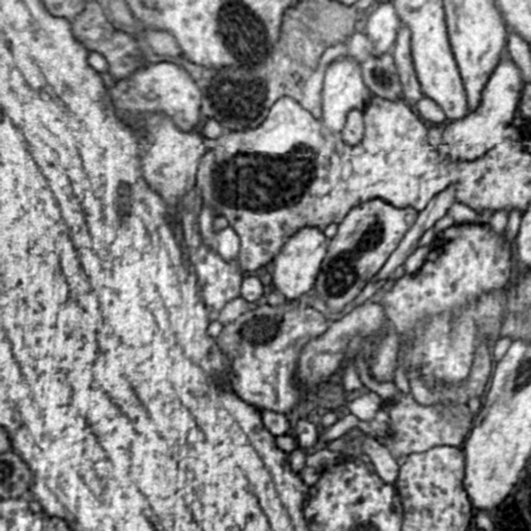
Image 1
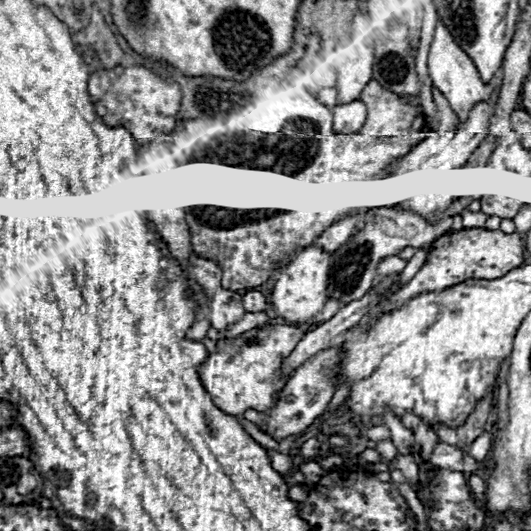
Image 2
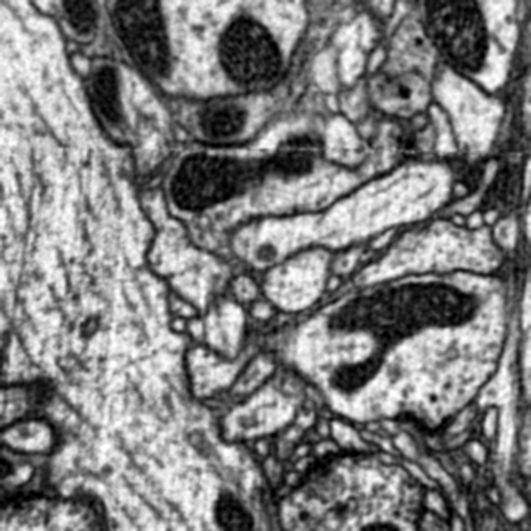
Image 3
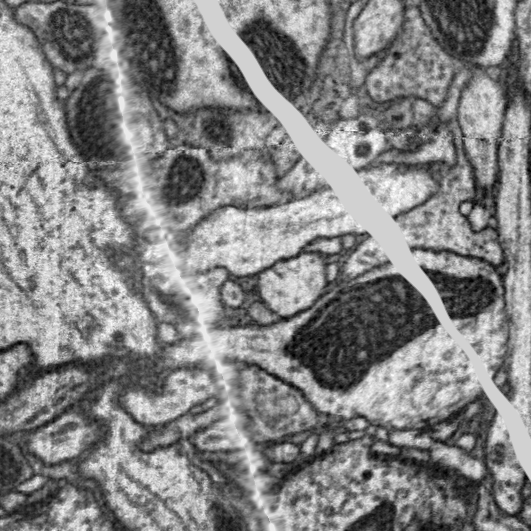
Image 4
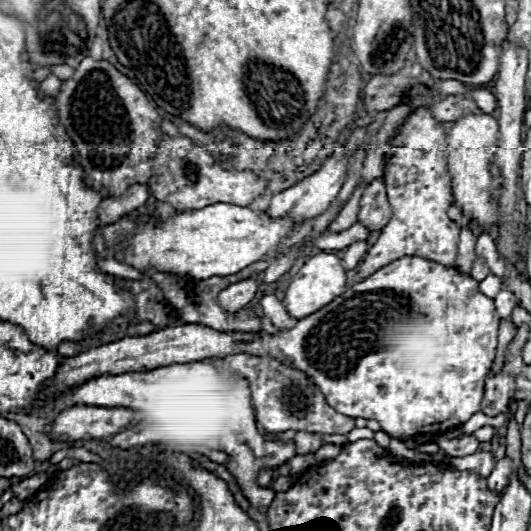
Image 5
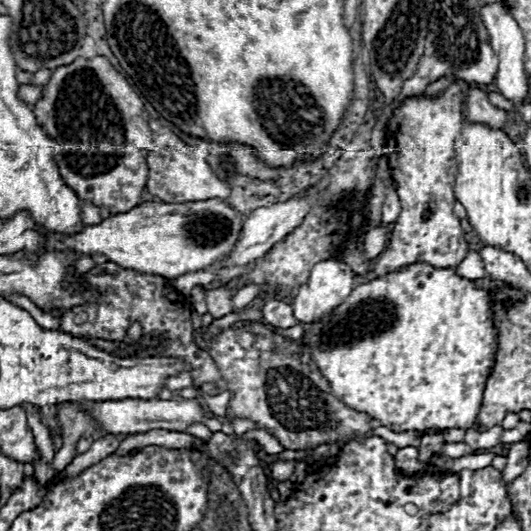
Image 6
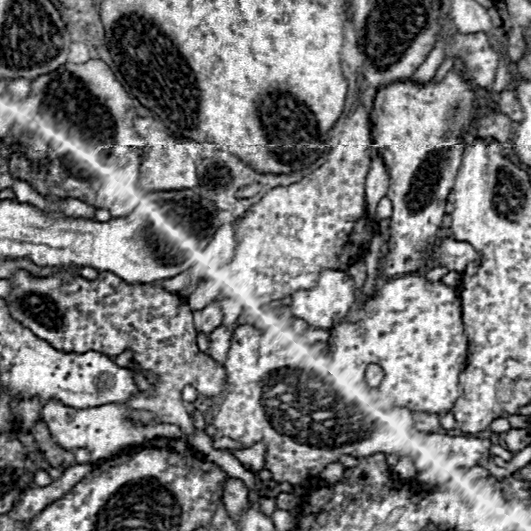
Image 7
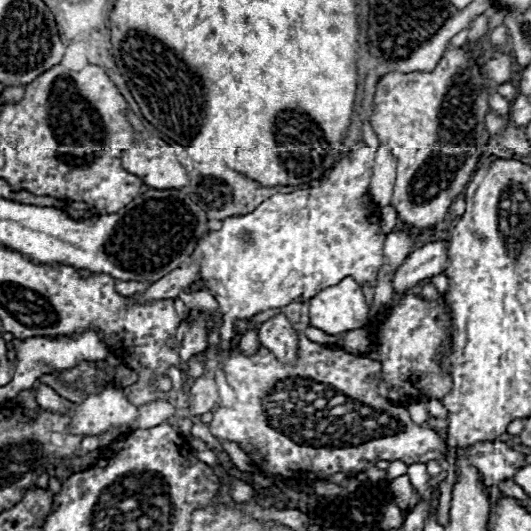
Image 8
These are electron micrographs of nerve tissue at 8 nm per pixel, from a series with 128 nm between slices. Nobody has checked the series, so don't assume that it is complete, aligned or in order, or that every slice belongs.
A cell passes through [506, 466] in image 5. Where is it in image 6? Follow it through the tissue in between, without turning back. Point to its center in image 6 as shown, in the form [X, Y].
[519, 459]

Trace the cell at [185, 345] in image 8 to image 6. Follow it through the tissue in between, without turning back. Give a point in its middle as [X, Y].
[220, 301]

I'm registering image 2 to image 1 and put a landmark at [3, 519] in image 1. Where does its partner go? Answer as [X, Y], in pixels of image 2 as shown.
[6, 524]

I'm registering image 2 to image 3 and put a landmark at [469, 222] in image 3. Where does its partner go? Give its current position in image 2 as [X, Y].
[474, 225]

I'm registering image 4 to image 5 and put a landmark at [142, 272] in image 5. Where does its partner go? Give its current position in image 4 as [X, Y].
[136, 283]

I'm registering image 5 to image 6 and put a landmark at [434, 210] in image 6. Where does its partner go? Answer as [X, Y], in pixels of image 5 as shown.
[424, 210]

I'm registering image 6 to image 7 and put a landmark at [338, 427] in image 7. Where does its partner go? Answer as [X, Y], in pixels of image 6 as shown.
[334, 422]

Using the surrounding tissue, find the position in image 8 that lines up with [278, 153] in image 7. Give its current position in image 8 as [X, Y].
[282, 156]

